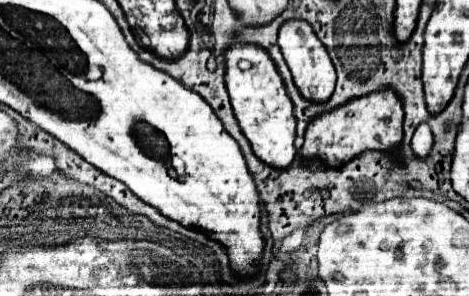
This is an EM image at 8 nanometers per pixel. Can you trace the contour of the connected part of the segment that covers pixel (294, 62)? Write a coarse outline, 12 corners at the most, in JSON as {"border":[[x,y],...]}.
{"border":[[285,20],[279,48],[299,92],[325,102],[335,66],[309,22]]}

